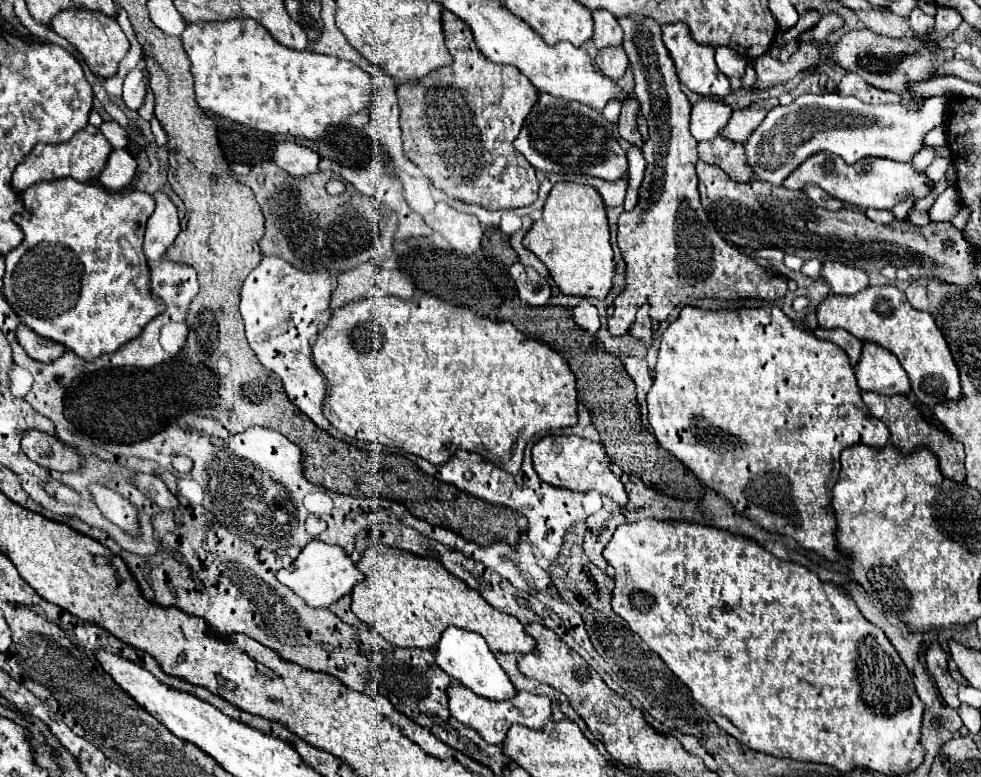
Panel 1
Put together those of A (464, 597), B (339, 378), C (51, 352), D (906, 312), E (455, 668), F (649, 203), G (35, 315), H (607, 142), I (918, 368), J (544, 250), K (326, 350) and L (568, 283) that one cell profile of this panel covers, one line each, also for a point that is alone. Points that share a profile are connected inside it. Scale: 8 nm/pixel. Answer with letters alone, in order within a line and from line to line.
A
B K
C
D I
E
F
G
H
J L

